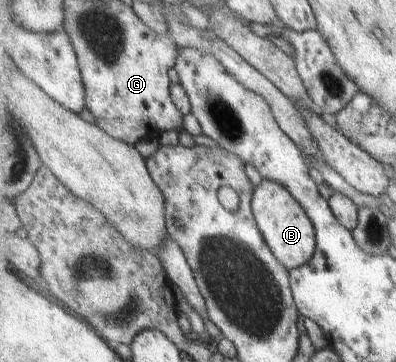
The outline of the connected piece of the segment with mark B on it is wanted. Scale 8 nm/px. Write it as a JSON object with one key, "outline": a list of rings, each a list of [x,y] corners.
{"outline":[[[263,177],[254,189],[253,213],[262,235],[265,236],[266,244],[289,271],[309,263],[314,258],[317,251],[316,227],[302,203],[290,193],[284,183]]]}

